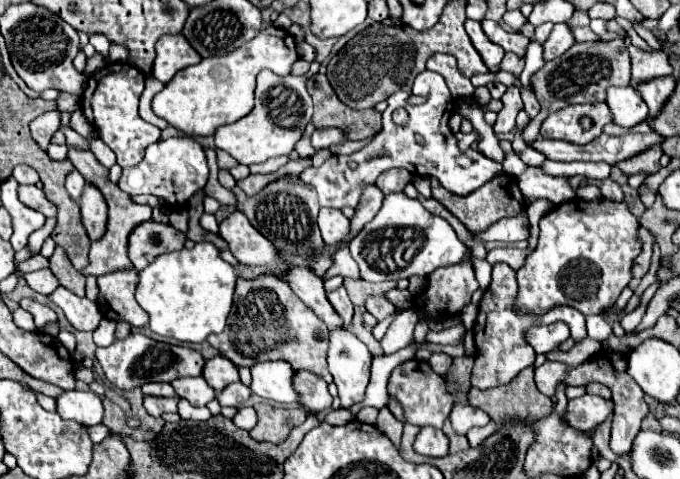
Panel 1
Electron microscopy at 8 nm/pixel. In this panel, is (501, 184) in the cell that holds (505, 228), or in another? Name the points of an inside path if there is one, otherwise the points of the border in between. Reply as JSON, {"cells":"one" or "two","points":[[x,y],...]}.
{"cells":"two","points":[[470,232],[485,232],[485,230],[488,229],[488,227],[492,226],[492,223],[495,223],[500,219],[517,217],[518,215],[526,213]]}

